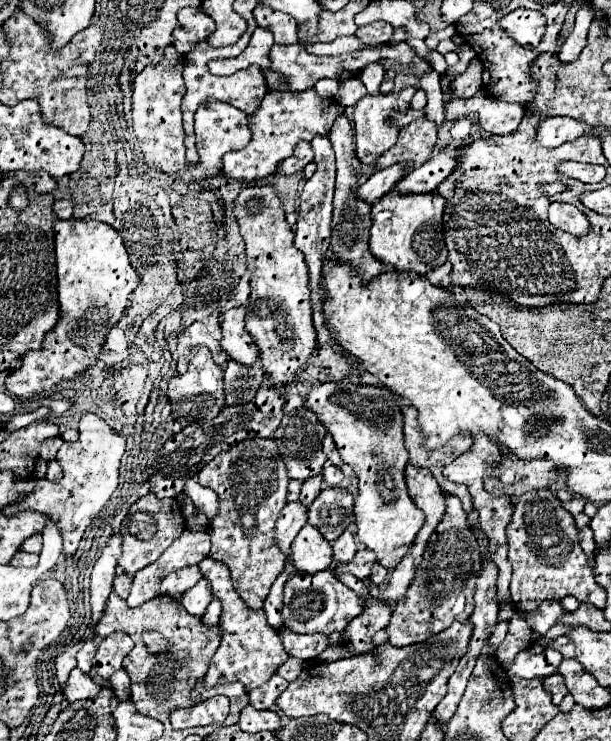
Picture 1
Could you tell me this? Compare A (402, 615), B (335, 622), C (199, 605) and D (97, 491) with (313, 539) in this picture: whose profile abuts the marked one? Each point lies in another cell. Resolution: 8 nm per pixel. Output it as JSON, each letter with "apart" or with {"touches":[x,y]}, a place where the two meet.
{"A":"apart","B":{"touches":[313,573]},"C":"apart","D":"apart"}

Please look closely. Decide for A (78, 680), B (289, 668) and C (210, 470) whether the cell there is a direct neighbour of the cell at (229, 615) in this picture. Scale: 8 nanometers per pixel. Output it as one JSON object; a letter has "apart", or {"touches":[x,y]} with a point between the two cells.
{"A":"apart","B":{"touches":[282,663]},"C":{"touches":[233,585]}}

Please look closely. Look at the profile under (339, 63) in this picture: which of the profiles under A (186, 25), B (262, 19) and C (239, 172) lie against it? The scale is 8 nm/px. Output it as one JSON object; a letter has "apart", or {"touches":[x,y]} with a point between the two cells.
{"A":"apart","B":{"touches":[284,44]},"C":{"touches":[300,90]}}

